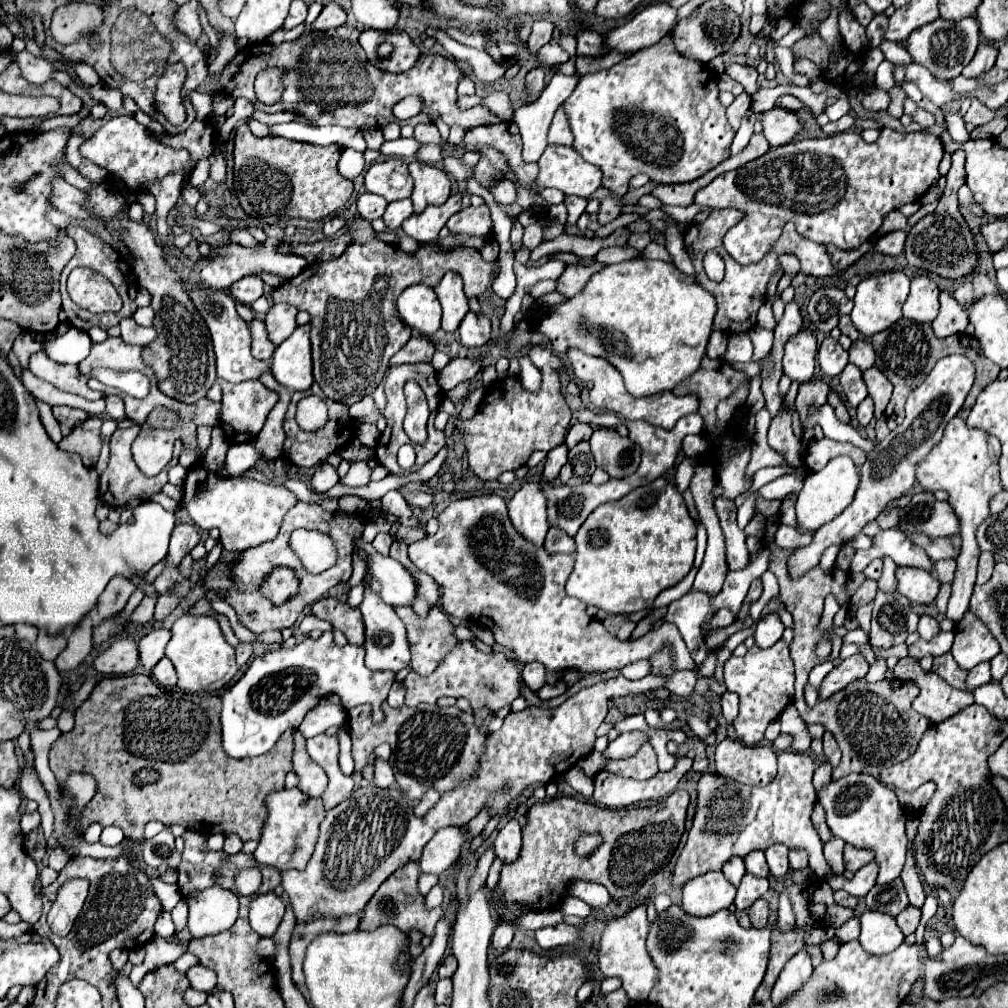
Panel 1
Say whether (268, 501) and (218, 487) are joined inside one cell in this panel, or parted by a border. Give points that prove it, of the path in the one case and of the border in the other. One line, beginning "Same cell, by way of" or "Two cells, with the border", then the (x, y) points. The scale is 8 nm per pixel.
Same cell, by way of (243, 494)

